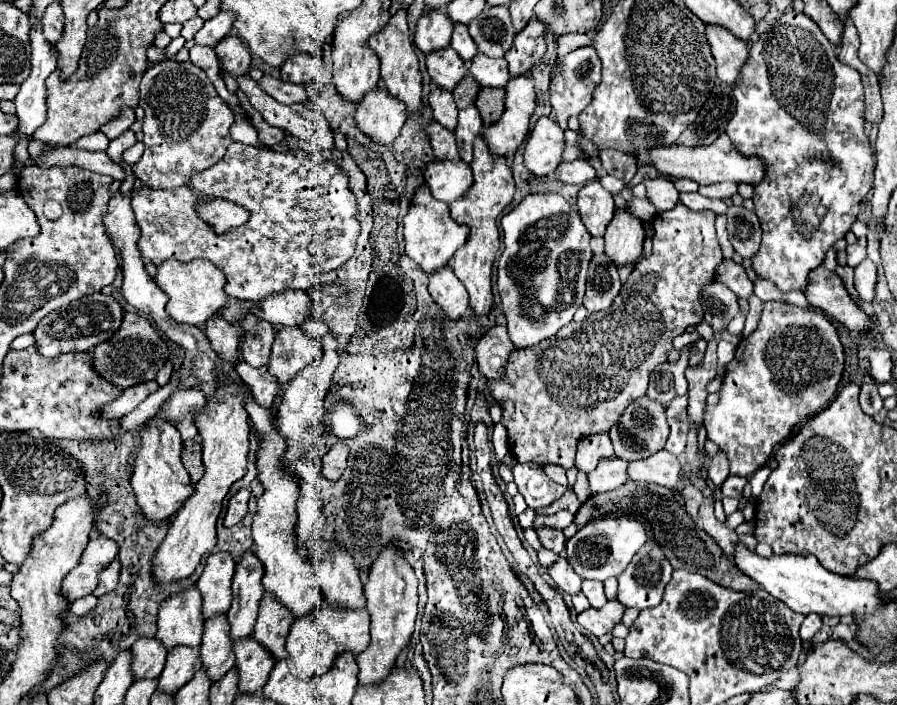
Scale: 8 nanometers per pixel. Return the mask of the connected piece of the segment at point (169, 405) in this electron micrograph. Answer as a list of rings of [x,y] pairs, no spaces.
[[[184,387],[184,389],[178,389],[160,409],[158,417],[166,419],[166,421],[176,421],[176,419],[182,419],[186,413],[198,413],[202,407],[204,407],[204,393],[202,391],[196,391],[192,387]]]

